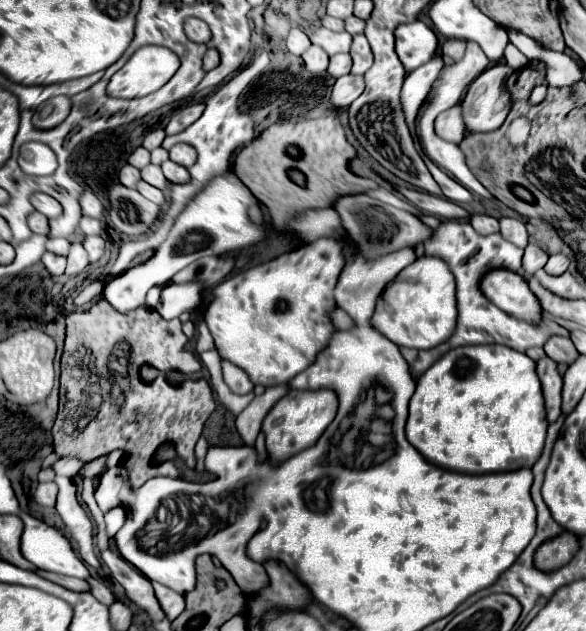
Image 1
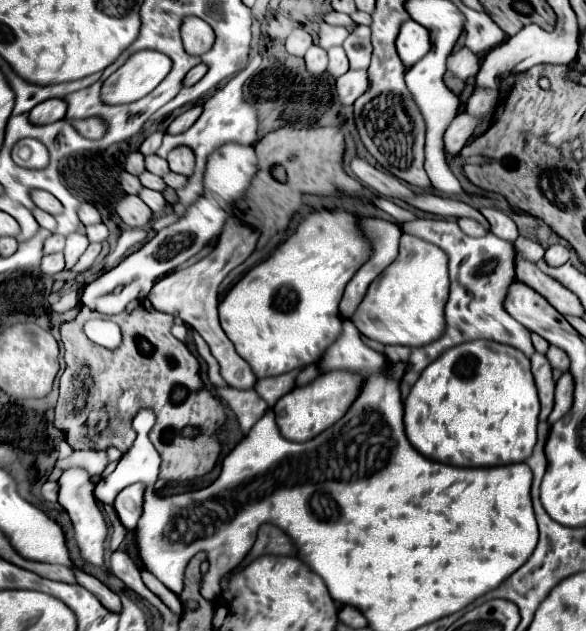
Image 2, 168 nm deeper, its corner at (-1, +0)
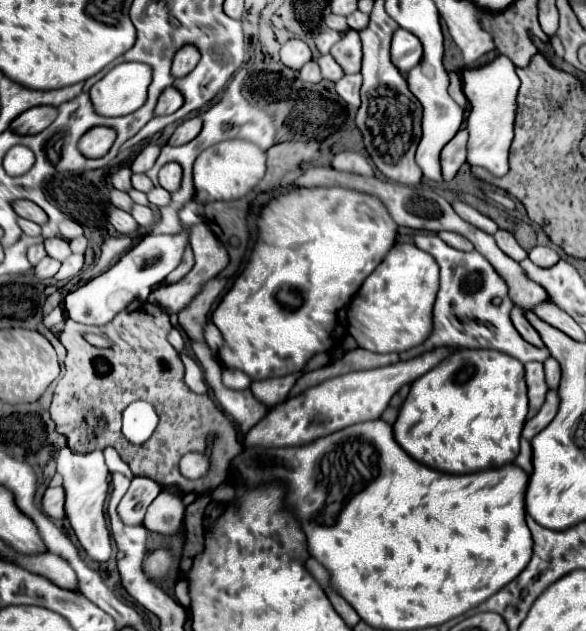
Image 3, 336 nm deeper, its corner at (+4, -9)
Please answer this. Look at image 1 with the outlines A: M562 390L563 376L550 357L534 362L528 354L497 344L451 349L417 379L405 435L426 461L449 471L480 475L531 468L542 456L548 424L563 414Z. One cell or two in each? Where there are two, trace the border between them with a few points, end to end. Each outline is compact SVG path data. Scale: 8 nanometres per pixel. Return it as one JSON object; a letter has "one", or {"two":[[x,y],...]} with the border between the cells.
{"A":{"two":[[536,362],[535,370],[541,383],[542,399],[548,423]]}}

